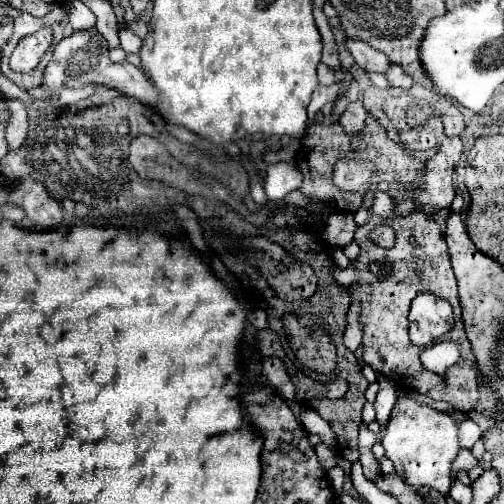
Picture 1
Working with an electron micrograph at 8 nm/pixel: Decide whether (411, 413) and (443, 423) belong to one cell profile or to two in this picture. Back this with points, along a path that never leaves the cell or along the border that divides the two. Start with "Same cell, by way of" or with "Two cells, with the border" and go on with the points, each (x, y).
Same cell, by way of (443, 421)

